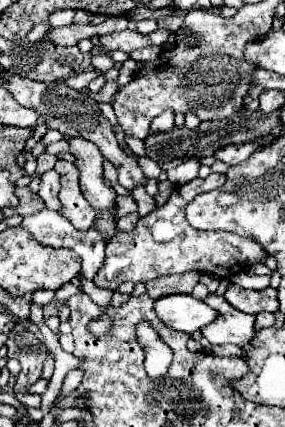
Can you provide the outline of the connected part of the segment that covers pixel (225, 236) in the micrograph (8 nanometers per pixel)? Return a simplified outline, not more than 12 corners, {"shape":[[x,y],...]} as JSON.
{"shape":[[224,174],[176,186],[106,244],[94,284],[116,290],[190,272],[230,278],[268,254],[252,238],[196,230],[184,206]]}

